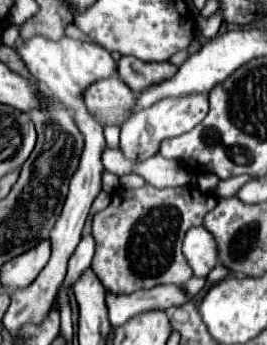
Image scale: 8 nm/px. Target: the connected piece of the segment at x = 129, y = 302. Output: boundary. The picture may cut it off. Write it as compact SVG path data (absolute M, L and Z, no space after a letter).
M162 284L158 288L138 290L130 296L110 296L110 294L106 294L108 318L110 318L110 324L114 328L126 324L130 318L140 316L144 312L168 310L170 306L182 306L186 300L188 300L186 294L174 284Z

